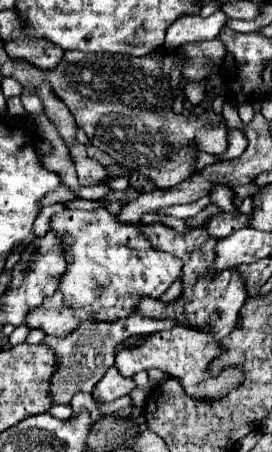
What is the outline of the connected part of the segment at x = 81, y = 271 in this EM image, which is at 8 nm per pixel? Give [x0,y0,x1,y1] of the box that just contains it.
[27,208,183,336]

